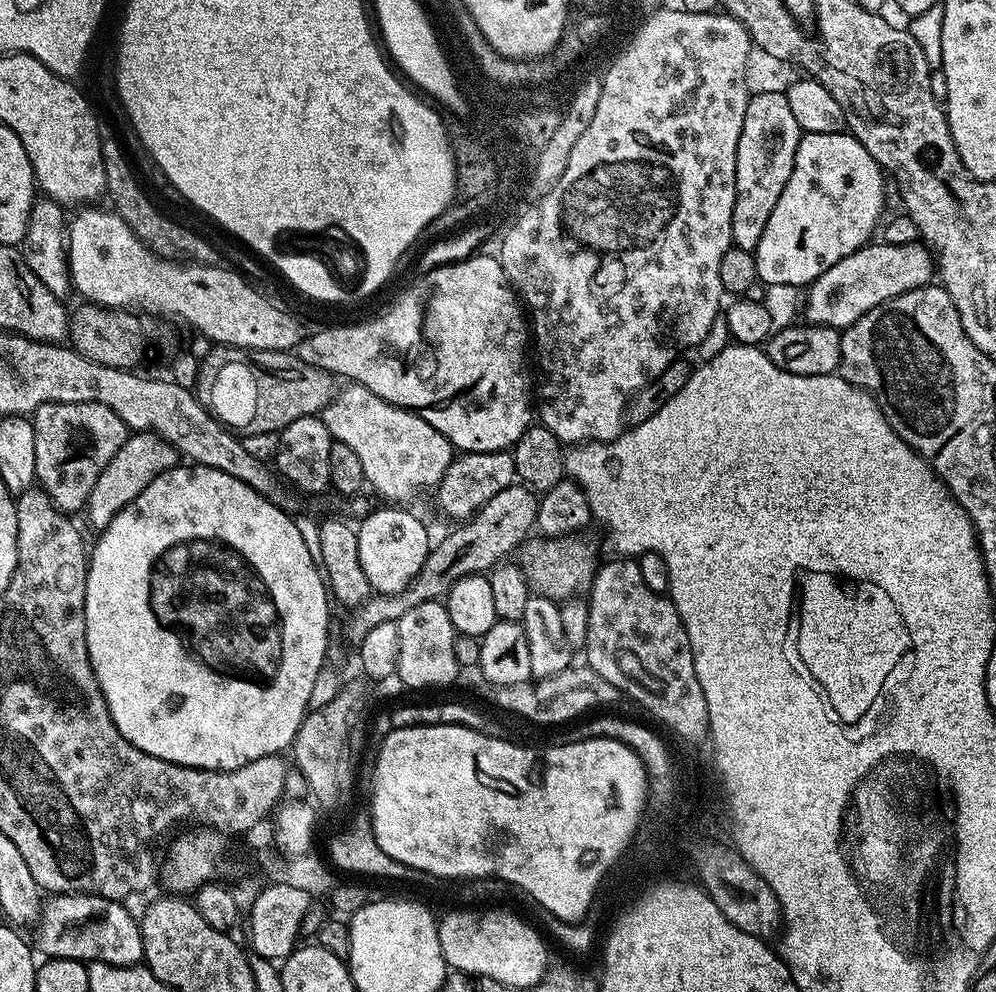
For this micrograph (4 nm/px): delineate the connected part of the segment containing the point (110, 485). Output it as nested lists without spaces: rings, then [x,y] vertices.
[[[133,431],[125,444],[107,457],[108,465],[99,469],[98,482],[94,482],[94,490],[90,490],[86,505],[88,520],[96,530],[110,526],[114,514],[134,502],[137,492],[142,491],[150,480],[169,467],[168,452],[170,445],[161,436],[155,436],[152,432]]]

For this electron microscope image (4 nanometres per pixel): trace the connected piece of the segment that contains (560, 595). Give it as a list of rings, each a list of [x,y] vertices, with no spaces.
[[[573,534],[571,536],[550,536],[547,538],[528,538],[518,548],[518,567],[528,580],[529,589],[535,595],[545,596],[550,600],[564,602],[567,596],[583,597],[592,587],[592,580],[596,577],[598,559],[596,560],[596,548],[587,540],[587,535]]]

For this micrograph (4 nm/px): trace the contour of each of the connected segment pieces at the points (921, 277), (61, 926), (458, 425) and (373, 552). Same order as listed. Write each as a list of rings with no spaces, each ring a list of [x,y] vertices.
[[[869,242],[863,248],[854,250],[854,254],[834,262],[830,270],[807,285],[802,316],[807,323],[843,330],[858,322],[862,314],[874,310],[874,306],[882,306],[882,302],[898,298],[915,288],[931,285],[933,280],[934,257],[923,243],[894,246]]]
[[[79,892],[56,894],[43,905],[40,918],[35,925],[34,944],[54,960],[101,960],[119,968],[139,965],[144,959],[142,934],[139,919],[124,909],[118,900],[107,900],[101,896],[85,896]]]
[[[475,254],[467,260],[460,260],[454,264],[446,264],[434,268],[424,276],[389,312],[376,316],[373,320],[364,320],[361,324],[336,324],[333,328],[320,328],[317,332],[301,335],[296,343],[294,355],[306,366],[320,368],[324,372],[331,372],[333,377],[345,376],[345,381],[361,384],[378,398],[395,408],[406,408],[415,412],[420,420],[430,422],[434,430],[441,432],[452,443],[453,449],[460,452],[503,452],[511,449],[522,438],[522,434],[530,427],[528,420],[528,368],[524,365],[524,347],[530,344],[530,324],[526,319],[525,309],[518,299],[517,293],[508,282],[508,275],[500,265],[495,255],[482,256]]]
[[[384,506],[388,508],[376,508],[356,528],[358,538],[358,558],[362,562],[362,570],[366,570],[369,589],[373,593],[401,592],[404,587],[422,570],[422,562],[428,556],[430,539],[424,524],[412,512],[407,512],[404,506]]]

